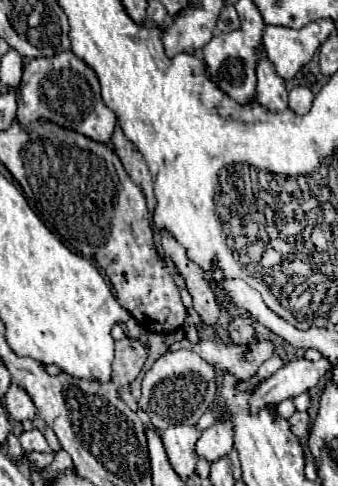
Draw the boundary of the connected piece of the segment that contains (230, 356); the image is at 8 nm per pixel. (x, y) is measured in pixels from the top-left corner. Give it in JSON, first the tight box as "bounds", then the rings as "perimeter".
{"bounds":[171,339,273,379],"perimeter":[[[187,339],[181,343],[171,345],[173,349],[193,349],[197,355],[201,355],[207,363],[211,363],[221,373],[231,373],[237,379],[249,379],[255,375],[259,365],[273,357],[273,345],[269,341],[255,343],[251,347],[235,347],[231,343],[221,341],[209,341],[203,339],[201,343],[193,345]]]}

